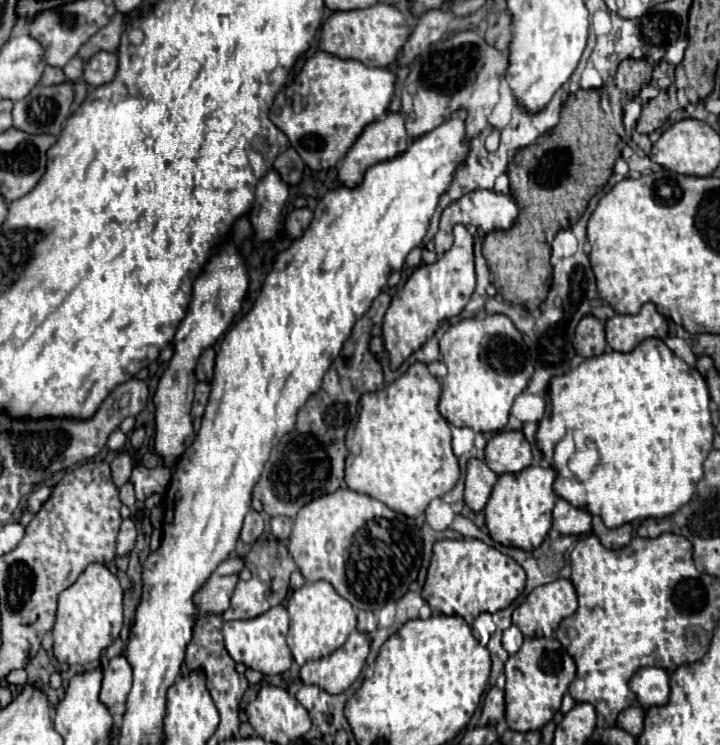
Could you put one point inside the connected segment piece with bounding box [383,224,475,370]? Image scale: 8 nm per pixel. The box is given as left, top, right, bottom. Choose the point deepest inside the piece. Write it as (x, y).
(436, 291)

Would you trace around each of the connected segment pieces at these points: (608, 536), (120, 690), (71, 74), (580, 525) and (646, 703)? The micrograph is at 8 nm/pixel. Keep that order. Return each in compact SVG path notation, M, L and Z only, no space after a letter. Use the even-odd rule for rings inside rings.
M593 516L593 534L601 540L605 548L623 548L633 538L631 524L619 528L607 528L599 516Z
M121 654L109 660L101 686L101 702L107 704L109 708L113 708L115 704L125 704L129 690L131 690L131 666L127 658Z
M71 58L67 64L65 64L65 68L63 68L63 74L67 76L67 80L71 80L71 82L75 82L75 80L79 80L81 76L83 76L83 60L81 58Z
M557 500L553 508L553 530L559 534L589 534L591 514L571 506L565 500Z
M639 668L639 672L631 678L629 688L643 710L663 706L669 700L669 676L663 668Z

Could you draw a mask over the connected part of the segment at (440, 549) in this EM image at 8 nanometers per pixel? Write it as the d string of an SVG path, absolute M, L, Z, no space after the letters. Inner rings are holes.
M475 538L439 540L433 544L433 558L423 586L423 600L431 610L457 614L468 624L481 612L497 612L507 608L525 588L525 570L509 556Z

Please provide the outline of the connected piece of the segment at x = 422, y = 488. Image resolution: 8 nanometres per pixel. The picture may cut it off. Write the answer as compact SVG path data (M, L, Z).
M423 362L411 364L409 370L389 386L377 392L363 394L359 400L357 416L351 420L345 438L349 450L345 484L351 490L367 494L387 504L391 510L411 518L423 514L433 498L441 498L443 494L447 494L459 480L459 464L451 450L451 428L437 410L439 396L441 396L441 384L427 370L427 364Z

